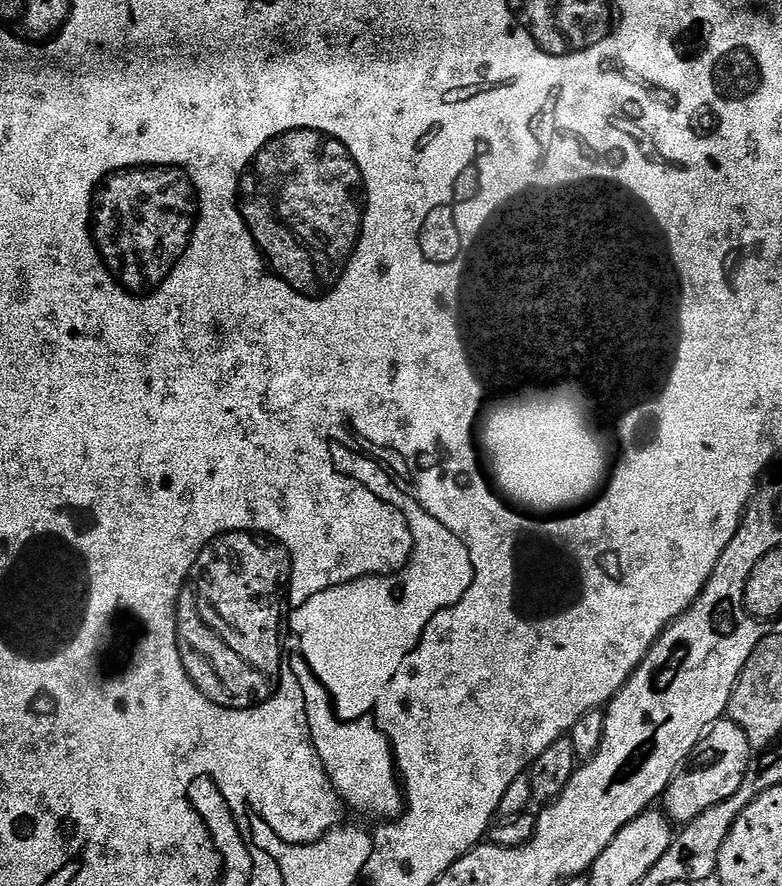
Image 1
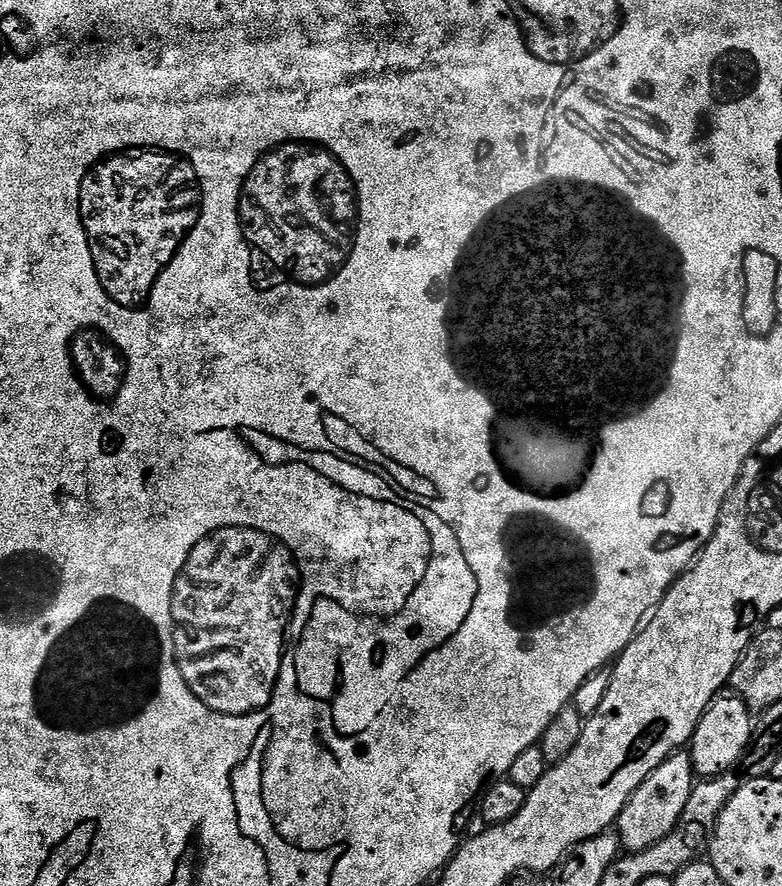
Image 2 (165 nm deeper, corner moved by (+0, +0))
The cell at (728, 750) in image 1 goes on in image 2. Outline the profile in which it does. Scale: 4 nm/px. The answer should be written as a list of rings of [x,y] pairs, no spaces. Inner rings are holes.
[[[721,694],[712,701],[698,722],[692,736],[690,755],[695,775],[700,778],[720,776],[733,771],[743,761],[754,740],[754,713],[743,696]]]

